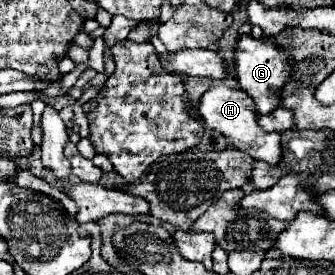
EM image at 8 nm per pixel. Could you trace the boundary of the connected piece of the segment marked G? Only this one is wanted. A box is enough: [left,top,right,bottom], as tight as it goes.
[233,35,291,115]

